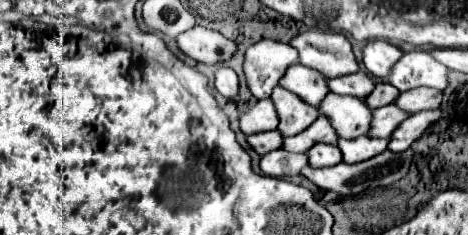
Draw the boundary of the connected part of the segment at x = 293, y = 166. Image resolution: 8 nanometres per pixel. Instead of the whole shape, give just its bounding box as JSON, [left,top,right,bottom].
[259,150,307,178]

